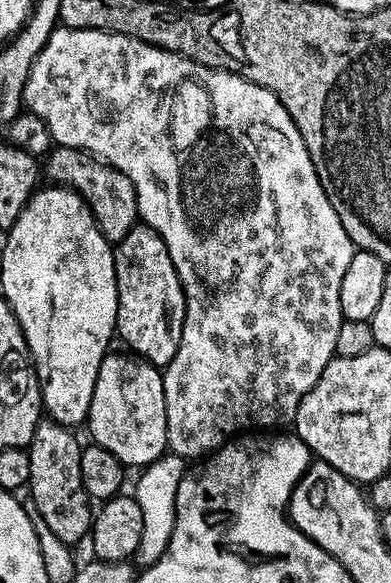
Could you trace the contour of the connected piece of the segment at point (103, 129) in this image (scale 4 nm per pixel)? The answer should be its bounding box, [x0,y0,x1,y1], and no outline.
[23,28,355,460]

